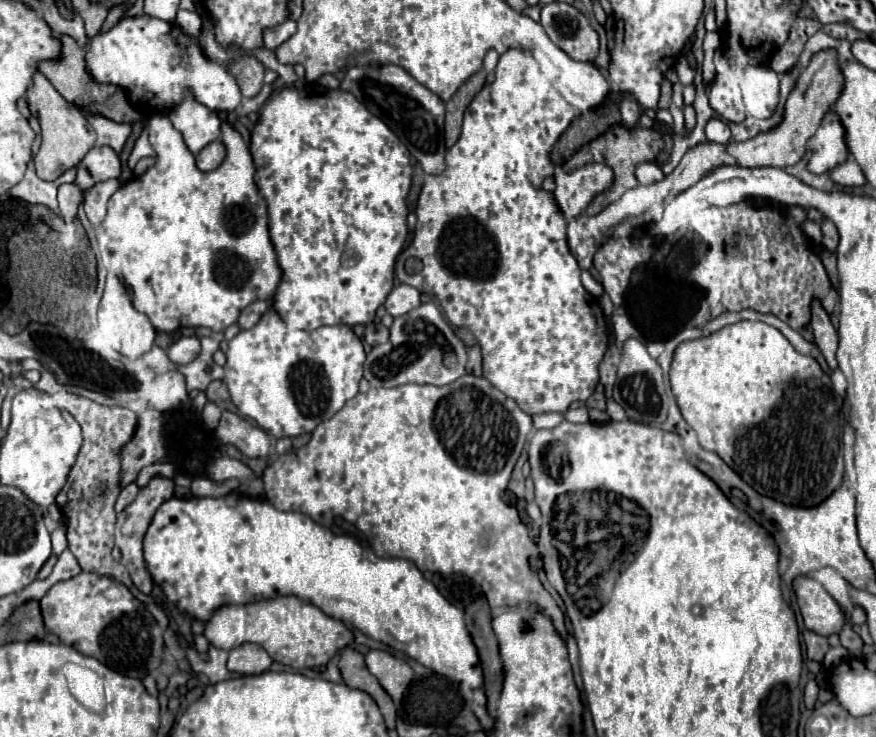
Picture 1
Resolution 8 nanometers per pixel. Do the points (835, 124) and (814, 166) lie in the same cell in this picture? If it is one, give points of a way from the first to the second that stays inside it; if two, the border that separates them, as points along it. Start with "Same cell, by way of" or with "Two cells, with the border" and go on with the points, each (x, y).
Same cell, by way of (820, 160)

